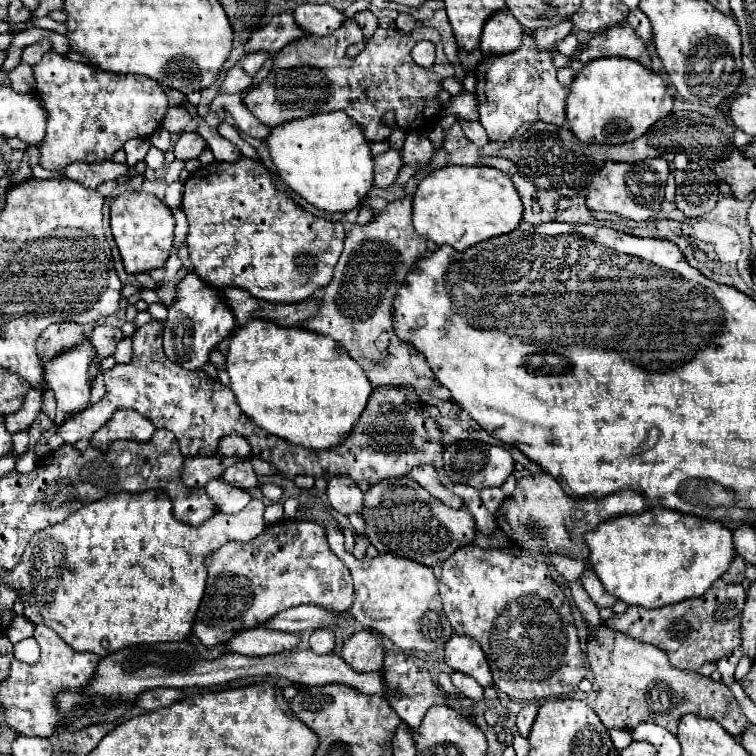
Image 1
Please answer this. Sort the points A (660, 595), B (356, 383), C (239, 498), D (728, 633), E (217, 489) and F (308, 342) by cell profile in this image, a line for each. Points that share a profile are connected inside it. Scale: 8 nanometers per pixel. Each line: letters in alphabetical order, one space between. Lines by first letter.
A
B F
C E
D

